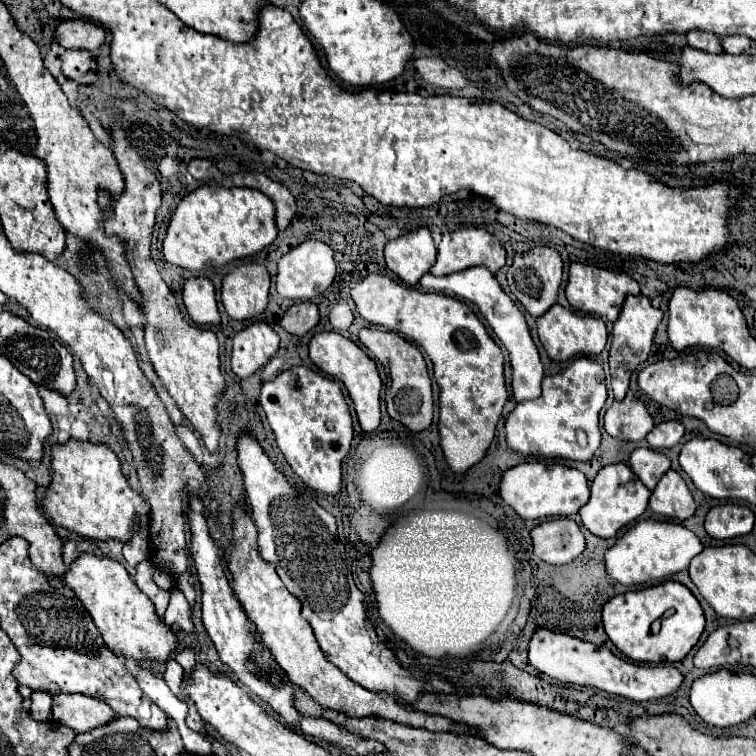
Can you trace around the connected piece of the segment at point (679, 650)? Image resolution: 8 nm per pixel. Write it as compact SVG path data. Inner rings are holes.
M664 581L650 589L628 591L624 595L612 597L602 611L604 629L610 641L632 661L644 663L660 663L660 661L682 661L688 651L698 643L704 631L704 613L698 599L690 593L690 589L676 581ZM674 609L674 615L662 619L662 629L658 635L650 633L652 621L660 619L664 611Z

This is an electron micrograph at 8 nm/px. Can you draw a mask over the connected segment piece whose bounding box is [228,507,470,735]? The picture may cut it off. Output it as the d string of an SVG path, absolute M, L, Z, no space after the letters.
M236 507L232 511L232 517L234 517L234 545L230 549L228 571L232 573L232 579L234 579L234 585L232 585L234 593L236 593L238 601L242 603L244 611L248 613L248 617L254 621L256 635L272 651L274 659L286 671L286 675L290 677L292 683L302 687L322 707L340 711L348 717L356 717L356 719L362 719L362 717L380 719L382 717L382 719L396 721L396 723L410 725L410 727L424 727L428 731L448 731L448 733L460 733L460 735L470 733L470 729L466 725L454 723L448 717L416 711L416 709L400 705L392 697L382 697L378 693L366 691L364 687L360 687L358 683L348 679L336 665L332 665L324 657L318 641L314 639L312 627L300 613L300 609L302 609L300 599L290 595L290 591L284 587L282 579L274 571L272 563L266 563L264 559L260 559L258 543L256 543L258 533L256 533L254 521L248 517L248 513L242 507Z

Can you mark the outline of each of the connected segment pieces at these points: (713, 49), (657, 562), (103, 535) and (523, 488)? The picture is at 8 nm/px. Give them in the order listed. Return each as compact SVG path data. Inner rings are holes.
M692 31L688 33L688 45L706 51L706 53L724 53L720 37L708 31Z
M644 519L632 525L614 547L606 551L606 571L608 575L622 585L642 585L648 581L664 579L672 573L678 573L690 565L690 561L702 551L700 539L686 527L674 521L656 521Z
M68 439L64 445L52 447L52 483L46 491L44 511L50 519L76 533L94 541L120 541L128 543L140 525L148 523L148 501L134 491L120 467L118 457L106 445L94 445L88 441Z
M520 463L508 469L500 481L500 497L524 519L544 517L570 517L578 513L590 497L588 481L578 469L570 469L558 463Z

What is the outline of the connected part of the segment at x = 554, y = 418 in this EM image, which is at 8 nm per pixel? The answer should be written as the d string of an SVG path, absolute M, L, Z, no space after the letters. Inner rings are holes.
M580 357L566 371L554 377L544 377L542 395L538 399L516 405L506 419L506 441L522 455L588 461L600 445L598 413L602 411L606 397L606 375L602 365ZM576 429L584 429L588 435L588 445L584 449L576 441Z

